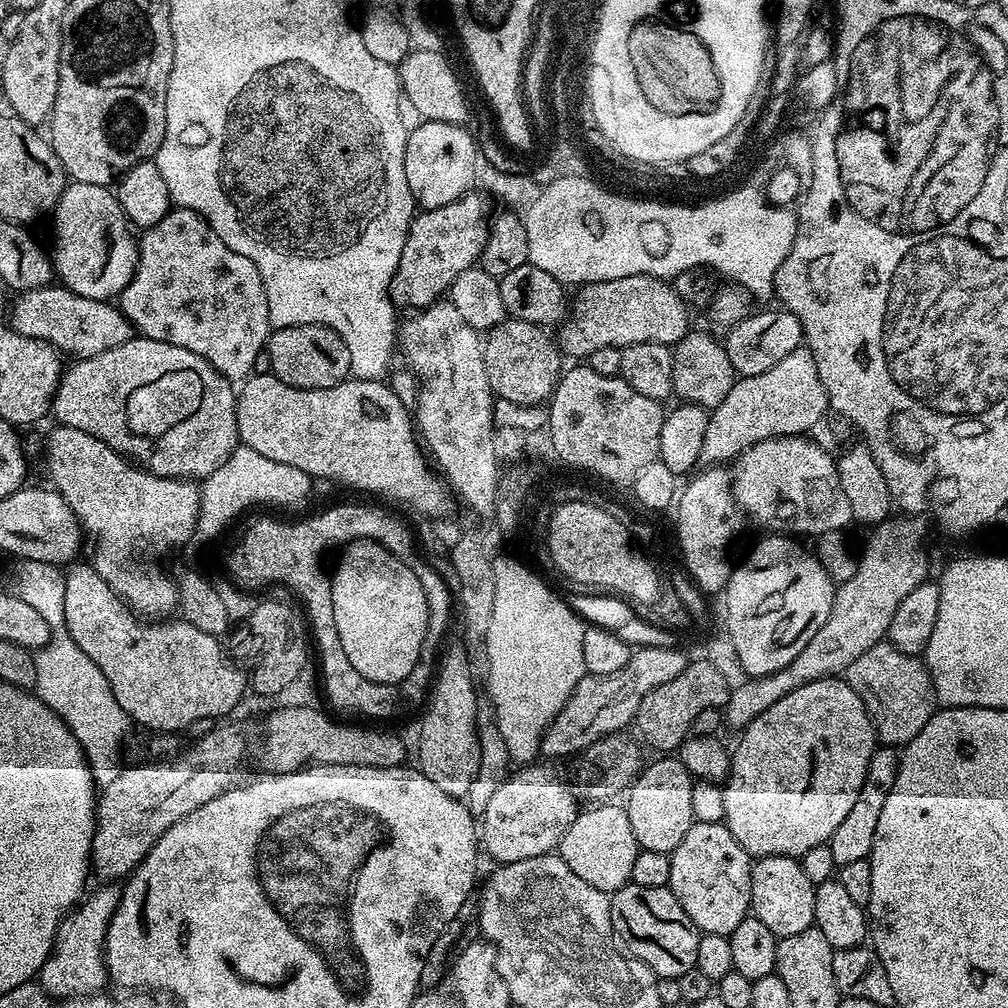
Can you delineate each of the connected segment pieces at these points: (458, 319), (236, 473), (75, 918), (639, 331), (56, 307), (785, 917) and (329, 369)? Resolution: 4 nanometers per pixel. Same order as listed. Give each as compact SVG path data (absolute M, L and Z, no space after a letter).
M451 302L429 304L412 314L405 324L401 323L398 328L398 348L400 352L404 351L404 356L420 383L420 391L414 396L420 403L420 407L415 409L414 420L425 445L429 446L433 440L440 441L440 436L444 436L444 432L452 432L452 428L456 428L456 432L464 432L464 436L480 436L493 427L494 393L484 365L481 333L468 325L466 318L454 310Z
M237 446L208 476L203 477L200 488L200 512L196 516L195 535L204 540L212 540L239 512L247 510L251 504L273 504L276 508L300 508L312 492L313 477L307 476L289 464L274 462L258 450Z
M116 886L104 887L108 888L98 889L92 897L89 895L79 907L69 911L60 921L54 951L49 955L48 961L40 967L38 973L40 987L57 1000L73 1000L76 996L95 996L105 991L104 983L106 985L109 983L106 963L108 923L112 921L112 915L116 913L116 908L120 904L121 889Z
M627 276L617 280L593 280L585 283L570 304L570 315L559 325L560 340L558 347L565 357L580 356L587 358L594 350L602 350L602 346L614 346L621 350L641 344L654 342L674 346L690 331L688 313L690 308L676 292L671 283L654 276Z
M49 286L46 288L34 288L23 293L24 296L12 308L11 327L23 336L30 336L38 340L44 340L61 353L69 352L72 358L85 356L97 356L106 350L114 350L114 346L122 346L127 340L132 339L134 329L130 321L124 317L123 312L115 303L106 300L91 300L74 294L63 286Z
M761 856L752 865L751 915L758 917L778 938L802 934L813 927L816 889L806 878L799 859L791 856Z
M295 324L275 329L266 341L266 351L270 354L271 375L286 386L322 390L338 386L350 376L350 350L346 350L346 342L342 342L338 333L325 324Z

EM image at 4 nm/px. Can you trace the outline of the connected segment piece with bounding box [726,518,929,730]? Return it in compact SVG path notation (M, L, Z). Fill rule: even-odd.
M889 518L884 523L875 525L873 532L876 533L873 534L872 541L862 548L860 565L854 578L850 578L836 588L836 597L832 600L832 609L826 622L816 631L814 638L810 638L810 642L806 642L802 654L798 654L798 658L794 658L790 662L790 666L769 676L745 679L745 684L740 684L737 688L735 685L731 689L726 705L728 724L730 722L736 727L736 730L742 730L754 718L758 718L758 714L762 714L762 710L770 710L770 706L774 706L774 702L778 702L798 686L806 686L810 682L821 680L827 676L839 677L841 674L847 673L850 662L854 662L854 658L866 654L866 650L870 650L887 637L888 627L894 618L894 610L898 610L898 606L902 606L902 598L906 598L906 594L910 594L910 590L914 590L919 584L925 583L929 579L928 552L924 549L923 544L924 528L916 521L919 519L904 519L908 520Z

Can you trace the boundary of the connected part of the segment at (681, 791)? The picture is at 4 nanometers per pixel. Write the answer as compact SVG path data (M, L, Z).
M664 754L659 758L661 760L656 760L653 764L644 764L631 781L627 789L629 792L626 811L630 818L630 830L634 830L634 838L641 849L671 854L678 842L686 838L686 830L690 830L694 823L694 777L675 755Z

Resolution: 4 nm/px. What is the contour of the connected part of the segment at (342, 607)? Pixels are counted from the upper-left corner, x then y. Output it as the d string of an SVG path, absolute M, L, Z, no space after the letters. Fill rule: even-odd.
M360 538L343 549L344 557L340 560L332 578L332 605L334 606L334 622L338 626L338 638L353 663L354 670L374 682L399 685L400 680L407 681L411 677L415 663L419 660L423 639L427 632L427 602L422 590L422 582L393 554L389 548L376 544L370 538Z

